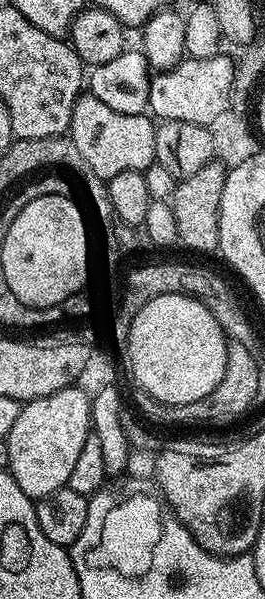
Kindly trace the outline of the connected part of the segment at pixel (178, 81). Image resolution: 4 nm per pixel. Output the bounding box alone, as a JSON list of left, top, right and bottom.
[148,53,235,125]

